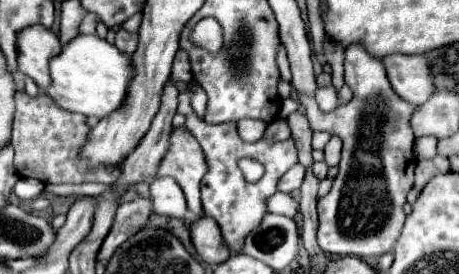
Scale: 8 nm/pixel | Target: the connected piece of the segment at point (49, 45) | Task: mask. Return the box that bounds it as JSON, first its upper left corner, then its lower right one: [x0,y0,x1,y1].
[17,25,61,89]

